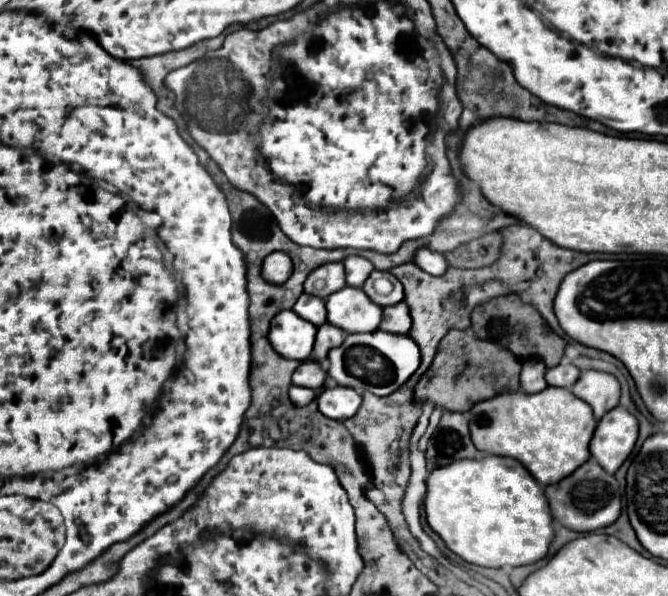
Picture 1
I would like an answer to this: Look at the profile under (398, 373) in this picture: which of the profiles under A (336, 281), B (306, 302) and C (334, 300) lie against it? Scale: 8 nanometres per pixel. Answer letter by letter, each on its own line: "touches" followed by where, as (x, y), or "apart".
A: apart
B: apart
C: touches (361, 332)

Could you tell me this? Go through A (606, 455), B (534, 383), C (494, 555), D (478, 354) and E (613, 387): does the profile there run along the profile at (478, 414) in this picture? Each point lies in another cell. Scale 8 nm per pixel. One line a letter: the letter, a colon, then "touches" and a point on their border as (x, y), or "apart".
A: touches (591, 438)
B: touches (533, 393)
C: touches (519, 463)
D: touches (491, 397)
E: touches (584, 401)

